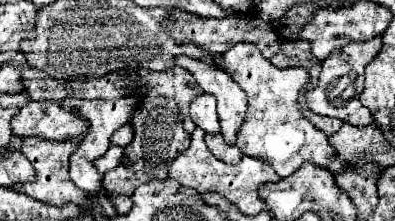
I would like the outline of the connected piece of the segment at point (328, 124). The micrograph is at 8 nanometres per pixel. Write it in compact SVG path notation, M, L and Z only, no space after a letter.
M311 80L310 85L308 85L305 89L301 91L298 102L301 106L303 116L311 121L313 123L313 126L315 126L317 130L321 130L321 132L325 132L327 136L331 136L331 134L335 134L335 132L337 132L337 130L341 128L341 124L343 124L343 122L337 118L333 119L326 116L316 115L307 107L305 103L306 91L317 87L317 81L318 80Z

